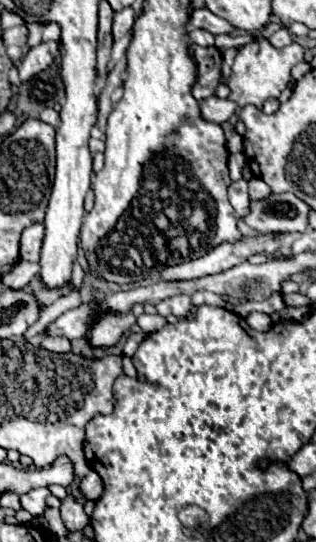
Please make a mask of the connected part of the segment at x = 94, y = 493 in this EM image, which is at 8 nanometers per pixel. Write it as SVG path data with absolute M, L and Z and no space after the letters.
M90 471L90 475L86 479L82 479L80 489L84 491L86 499L100 499L100 495L104 493L104 483L102 483L100 475L96 475L96 471Z

